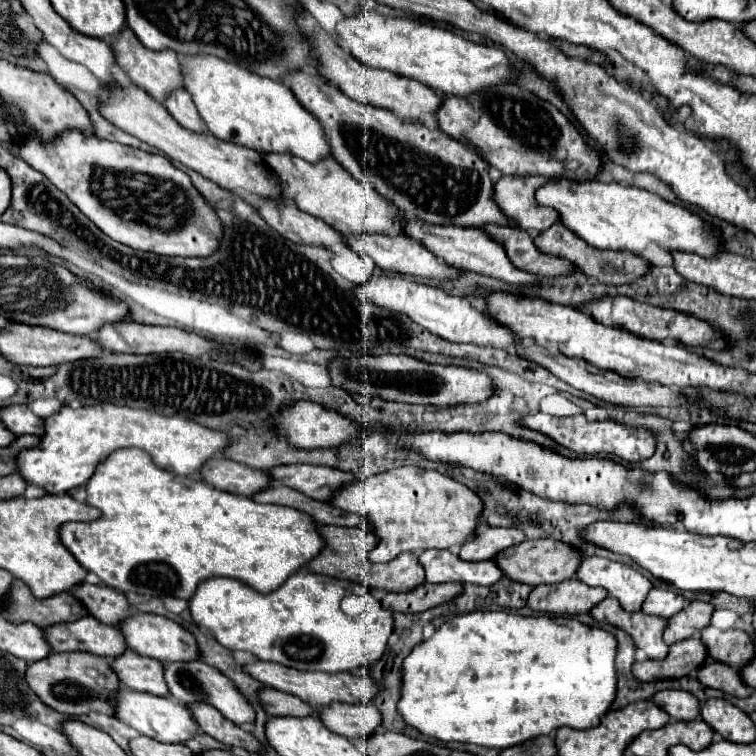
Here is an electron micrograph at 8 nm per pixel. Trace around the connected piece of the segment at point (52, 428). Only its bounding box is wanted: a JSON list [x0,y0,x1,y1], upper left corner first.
[15,404,229,494]

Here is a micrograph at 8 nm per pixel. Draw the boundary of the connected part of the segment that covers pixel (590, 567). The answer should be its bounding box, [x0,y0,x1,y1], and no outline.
[575,556,651,612]

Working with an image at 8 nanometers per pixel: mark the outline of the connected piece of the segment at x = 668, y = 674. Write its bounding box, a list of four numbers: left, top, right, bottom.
[631,638,707,682]

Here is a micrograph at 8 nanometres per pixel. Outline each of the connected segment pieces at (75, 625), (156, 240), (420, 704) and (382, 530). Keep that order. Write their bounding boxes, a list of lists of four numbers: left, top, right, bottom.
[[43,616,127,658],[19,130,223,258],[397,612,617,748],[329,466,483,562]]

